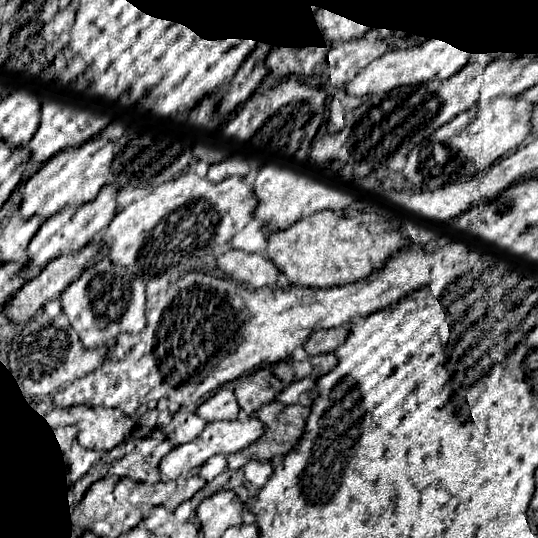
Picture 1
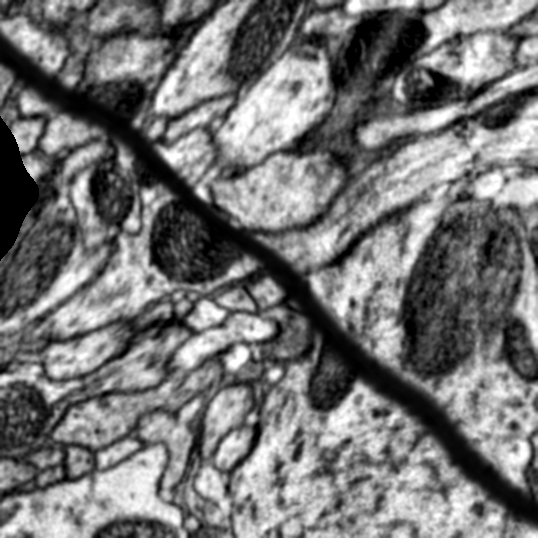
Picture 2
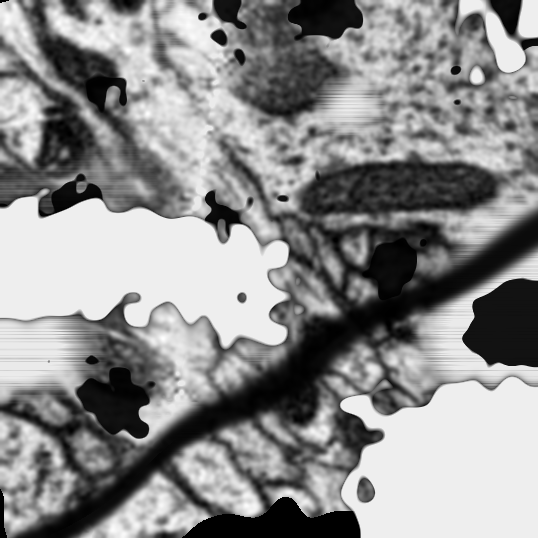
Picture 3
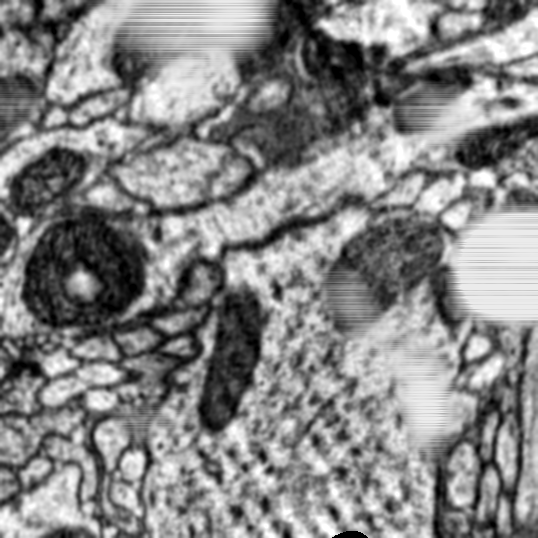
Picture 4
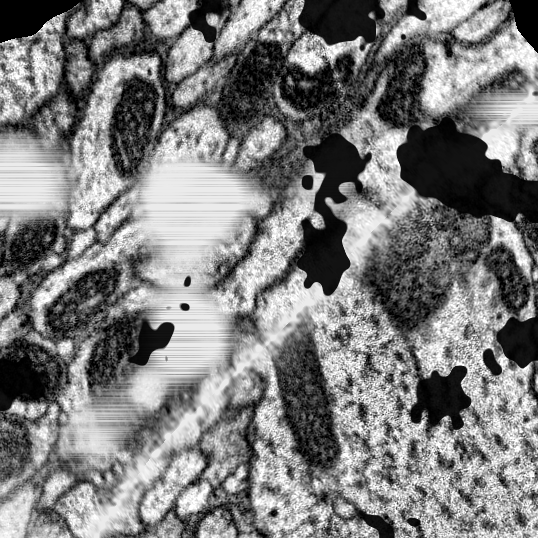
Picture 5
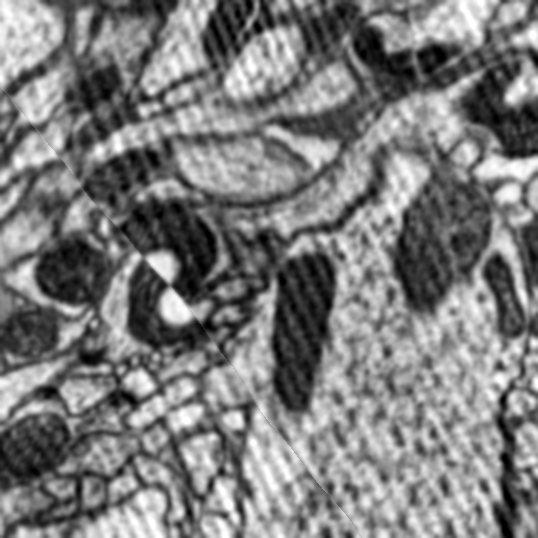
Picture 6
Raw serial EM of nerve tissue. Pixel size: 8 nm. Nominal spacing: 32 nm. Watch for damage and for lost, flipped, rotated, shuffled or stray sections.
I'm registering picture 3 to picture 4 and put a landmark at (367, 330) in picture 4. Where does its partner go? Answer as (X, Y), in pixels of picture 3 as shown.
(341, 69)

